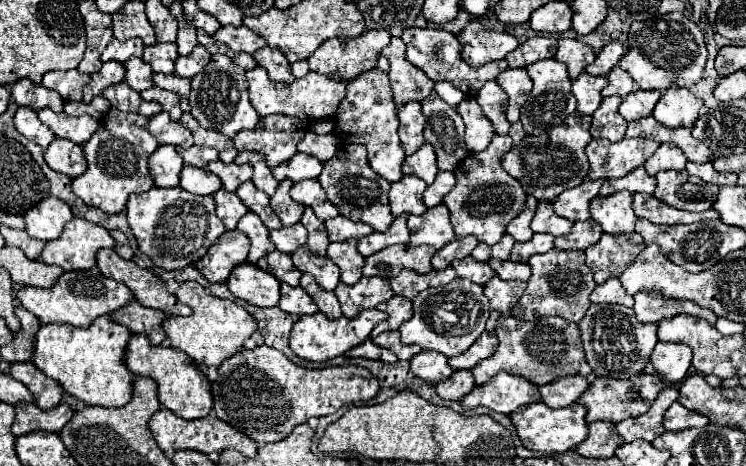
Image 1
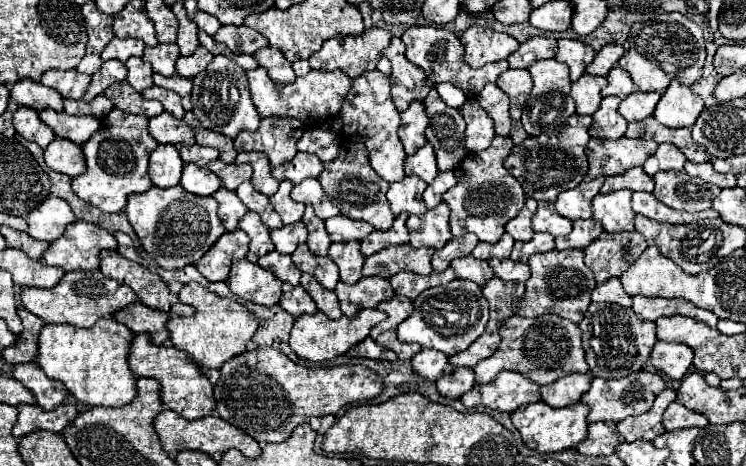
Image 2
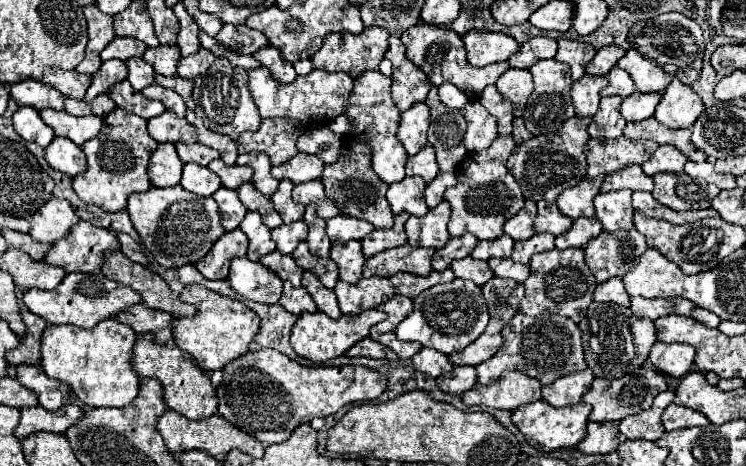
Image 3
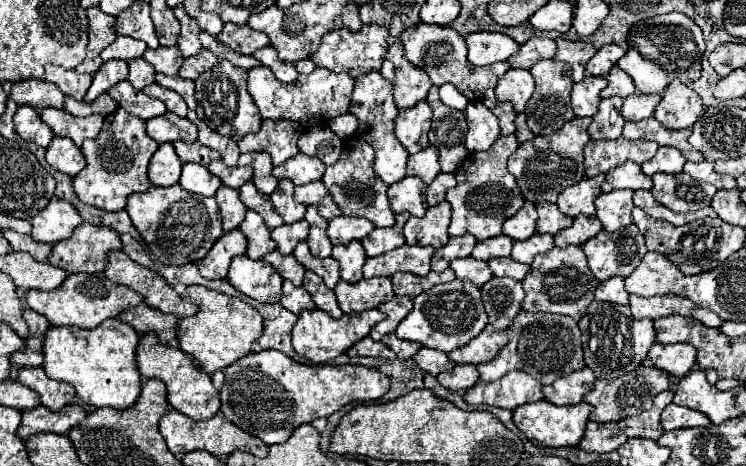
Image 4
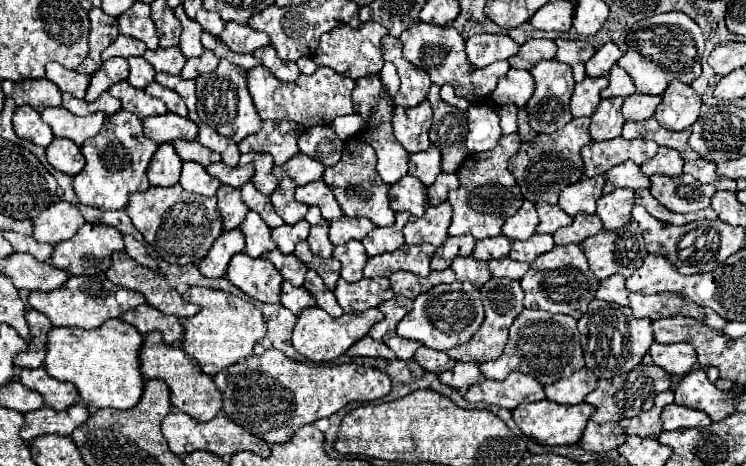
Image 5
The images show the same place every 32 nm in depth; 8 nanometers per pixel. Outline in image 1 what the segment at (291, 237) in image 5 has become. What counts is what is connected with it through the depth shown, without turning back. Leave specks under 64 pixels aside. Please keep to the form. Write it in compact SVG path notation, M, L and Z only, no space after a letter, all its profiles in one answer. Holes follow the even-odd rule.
M296 222L294 226L272 230L270 240L278 250L286 254L294 254L302 244L306 244L306 228L300 222Z

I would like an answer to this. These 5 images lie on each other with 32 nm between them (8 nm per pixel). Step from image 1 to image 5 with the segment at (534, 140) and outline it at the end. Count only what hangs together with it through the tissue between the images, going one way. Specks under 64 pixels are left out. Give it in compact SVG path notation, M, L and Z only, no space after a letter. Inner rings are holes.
M572 118L564 128L554 134L538 134L534 140L524 142L520 150L510 158L510 172L516 176L516 182L522 190L522 196L534 204L538 202L558 202L558 194L562 188L578 182L584 176L580 150L592 138L588 134L590 118Z

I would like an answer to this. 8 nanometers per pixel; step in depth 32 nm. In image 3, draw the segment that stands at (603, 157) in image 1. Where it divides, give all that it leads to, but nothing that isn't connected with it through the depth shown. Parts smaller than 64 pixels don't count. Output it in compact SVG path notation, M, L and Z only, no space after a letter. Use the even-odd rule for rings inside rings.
M592 138L586 144L586 160L588 160L588 176L596 178L598 174L612 174L628 164L644 164L654 152L658 144L652 140L596 140Z

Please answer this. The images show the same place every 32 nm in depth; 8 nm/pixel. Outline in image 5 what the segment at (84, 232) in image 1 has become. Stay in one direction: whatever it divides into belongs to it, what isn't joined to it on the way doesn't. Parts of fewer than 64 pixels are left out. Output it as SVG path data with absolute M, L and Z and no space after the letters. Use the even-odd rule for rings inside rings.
M84 224L70 240L58 242L54 246L50 264L54 264L60 270L66 270L70 276L78 276L78 274L94 276L110 268L110 254L116 250L122 250L122 234L116 228L104 224Z

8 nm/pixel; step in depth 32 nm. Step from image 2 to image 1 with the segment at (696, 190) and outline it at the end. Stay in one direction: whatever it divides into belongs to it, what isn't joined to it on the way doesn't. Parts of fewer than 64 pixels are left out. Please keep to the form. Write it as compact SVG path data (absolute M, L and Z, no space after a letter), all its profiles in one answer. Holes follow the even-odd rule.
M686 170L658 172L656 180L658 180L658 188L654 196L672 208L680 208L688 212L704 212L712 208L718 196L716 184L698 180L696 176L690 176Z

